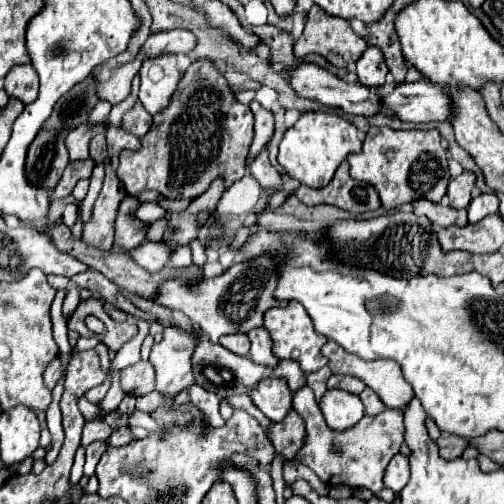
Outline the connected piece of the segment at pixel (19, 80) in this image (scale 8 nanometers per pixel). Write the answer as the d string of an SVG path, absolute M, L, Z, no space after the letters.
M14 66L4 78L4 90L8 96L20 98L24 104L30 104L32 98L38 96L38 74L36 70L26 66Z

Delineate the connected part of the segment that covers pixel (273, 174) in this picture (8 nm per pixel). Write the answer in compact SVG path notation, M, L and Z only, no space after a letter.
M262 150L262 154L250 164L250 172L252 172L252 176L258 180L258 184L260 184L266 192L274 194L274 192L282 190L282 176L280 176L280 172L270 164L270 160L268 160L268 150Z

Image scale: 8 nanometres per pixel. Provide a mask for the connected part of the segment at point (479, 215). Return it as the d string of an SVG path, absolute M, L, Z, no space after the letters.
M480 194L476 198L472 198L470 206L468 206L468 222L476 224L478 220L490 216L498 212L498 196L496 194Z

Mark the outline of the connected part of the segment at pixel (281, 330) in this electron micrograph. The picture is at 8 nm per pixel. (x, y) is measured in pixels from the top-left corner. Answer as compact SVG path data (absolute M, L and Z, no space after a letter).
M290 302L286 308L270 308L264 314L264 326L272 336L272 342L274 342L272 352L276 358L296 360L304 374L318 372L326 364L326 358L320 354L320 348L326 344L328 338L322 338L322 334L314 330L314 322L310 314L306 314L306 310L302 310L298 302Z

